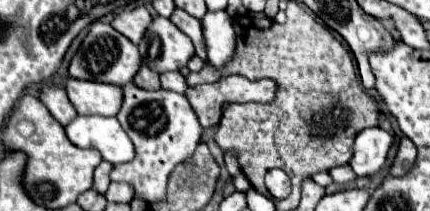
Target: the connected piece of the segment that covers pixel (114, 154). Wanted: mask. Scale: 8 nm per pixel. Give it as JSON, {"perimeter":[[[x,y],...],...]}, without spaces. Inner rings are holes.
{"perimeter":[[[76,116],[64,130],[72,144],[78,148],[96,148],[114,166],[134,158],[136,148],[116,118]]]}

